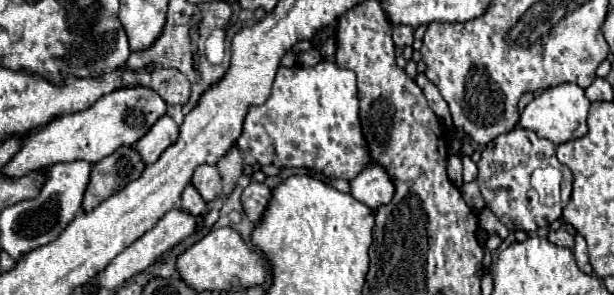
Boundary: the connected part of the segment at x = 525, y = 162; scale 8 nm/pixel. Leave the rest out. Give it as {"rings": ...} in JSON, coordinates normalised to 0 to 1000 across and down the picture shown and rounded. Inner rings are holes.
{"rings":[[[837,431],[834,444],[808,464],[792,492],[785,512],[785,532],[779,546],[779,627],[785,647],[785,668],[792,681],[792,702],[831,776],[831,783],[857,783],[866,790],[876,769],[889,769],[915,736],[915,702],[925,688],[932,654],[932,586],[922,559],[915,559],[906,539],[906,498],[893,471],[879,471],[870,444],[853,431]],[[883,559],[902,559],[915,580],[915,681],[889,702],[879,695],[873,647],[863,634],[863,593],[873,566]]]}

